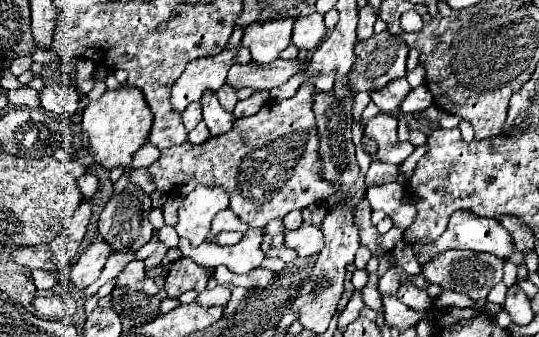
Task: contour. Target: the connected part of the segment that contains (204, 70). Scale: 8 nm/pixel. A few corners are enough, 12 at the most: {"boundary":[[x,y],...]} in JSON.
{"boundary":[[238,50],[196,58],[172,86],[174,110],[184,112],[206,88],[218,90]]}

